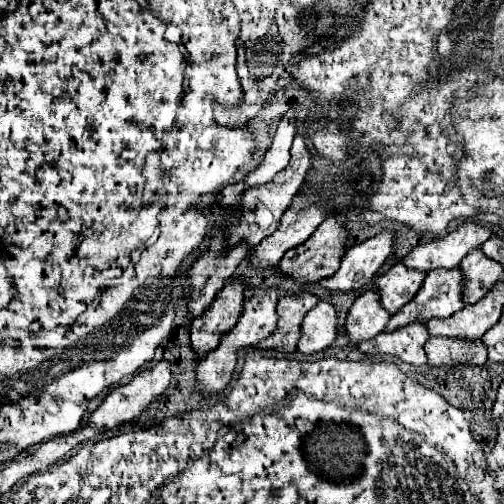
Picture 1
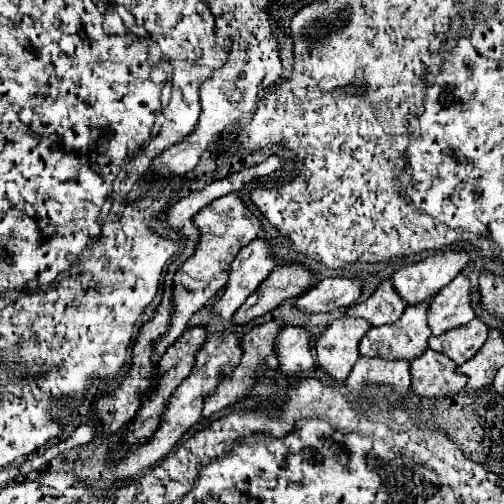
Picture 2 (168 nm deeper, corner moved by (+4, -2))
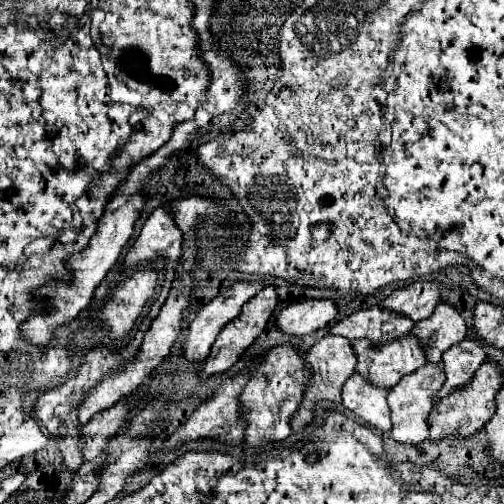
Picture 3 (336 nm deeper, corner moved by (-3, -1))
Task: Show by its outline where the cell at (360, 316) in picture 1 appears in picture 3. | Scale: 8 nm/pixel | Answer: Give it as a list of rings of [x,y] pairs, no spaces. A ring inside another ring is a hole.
[[[325,335],[321,341],[317,341],[311,351],[305,357],[305,367],[311,367],[311,385],[307,387],[307,393],[303,393],[303,401],[299,403],[299,411],[295,413],[295,417],[291,417],[291,429],[297,433],[301,431],[305,425],[309,425],[313,421],[313,409],[319,401],[333,401],[333,403],[341,403],[341,389],[343,383],[347,381],[347,377],[353,375],[355,369],[355,353],[351,349],[351,341],[343,339],[343,337],[335,337],[335,335]]]

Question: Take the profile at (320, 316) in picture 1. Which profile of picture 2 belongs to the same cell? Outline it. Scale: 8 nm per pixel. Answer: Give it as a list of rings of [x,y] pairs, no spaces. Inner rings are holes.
[[[286,326],[276,338],[276,352],[280,370],[284,374],[300,374],[314,366],[310,344],[310,330],[306,326]]]

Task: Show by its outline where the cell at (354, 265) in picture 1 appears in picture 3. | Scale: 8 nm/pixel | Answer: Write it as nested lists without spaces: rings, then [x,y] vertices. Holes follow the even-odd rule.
[[[329,299],[301,301],[287,305],[275,319],[275,327],[285,335],[309,335],[327,327],[337,315],[337,305]]]

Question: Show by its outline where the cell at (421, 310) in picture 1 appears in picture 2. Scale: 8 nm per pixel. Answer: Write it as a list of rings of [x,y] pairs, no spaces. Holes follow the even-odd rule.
[[[432,298],[424,302],[424,306],[408,306],[400,320],[388,326],[370,328],[360,342],[362,356],[380,356],[386,360],[414,360],[418,358],[426,346],[432,332],[428,330],[428,306]]]

